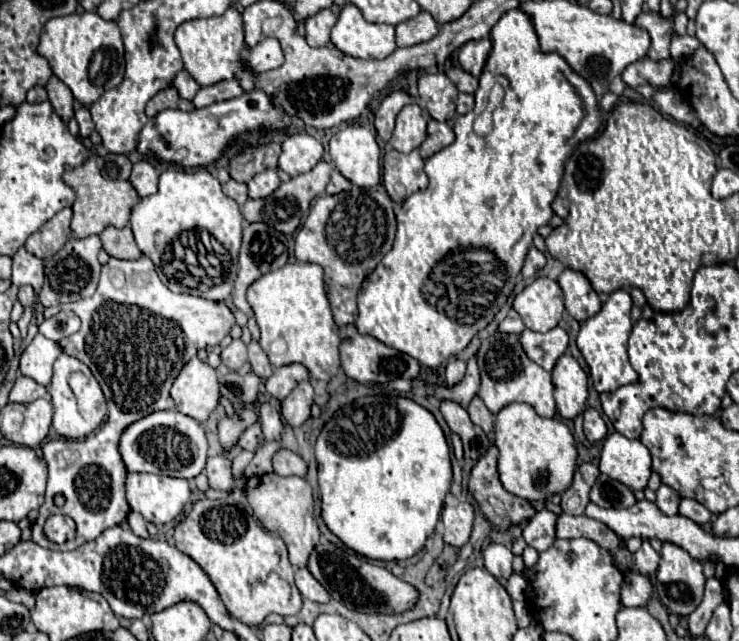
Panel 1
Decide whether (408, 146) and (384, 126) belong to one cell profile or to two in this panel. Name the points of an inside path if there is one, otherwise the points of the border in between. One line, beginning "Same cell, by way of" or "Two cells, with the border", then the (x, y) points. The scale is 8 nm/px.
Two cells, with the border (388, 144), (395, 128), (396, 116), (398, 116), (400, 110), (408, 104), (418, 102)

